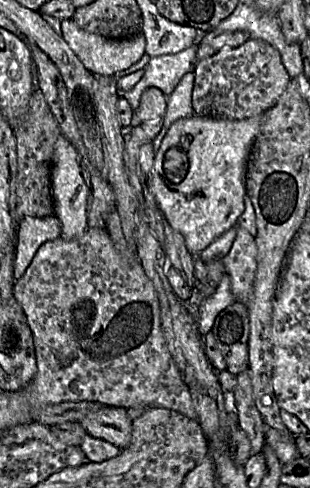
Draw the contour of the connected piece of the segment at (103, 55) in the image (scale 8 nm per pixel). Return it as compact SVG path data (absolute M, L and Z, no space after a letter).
M72 18L61 21L61 35L83 65L95 75L114 76L138 62L145 54L146 37L144 33L136 36L113 40L90 33L80 28Z

